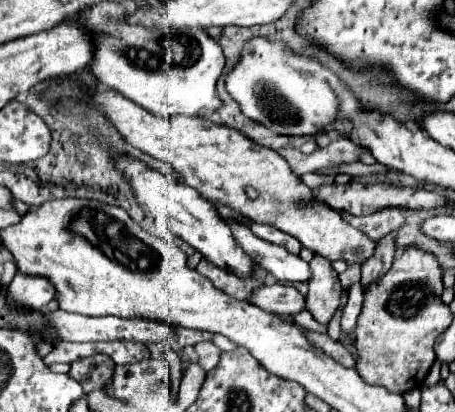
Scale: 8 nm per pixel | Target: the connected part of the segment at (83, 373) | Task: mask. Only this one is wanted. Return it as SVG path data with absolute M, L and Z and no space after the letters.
M94 354L70 364L68 376L74 378L84 394L88 396L92 390L108 390L114 372L114 362L106 354Z

